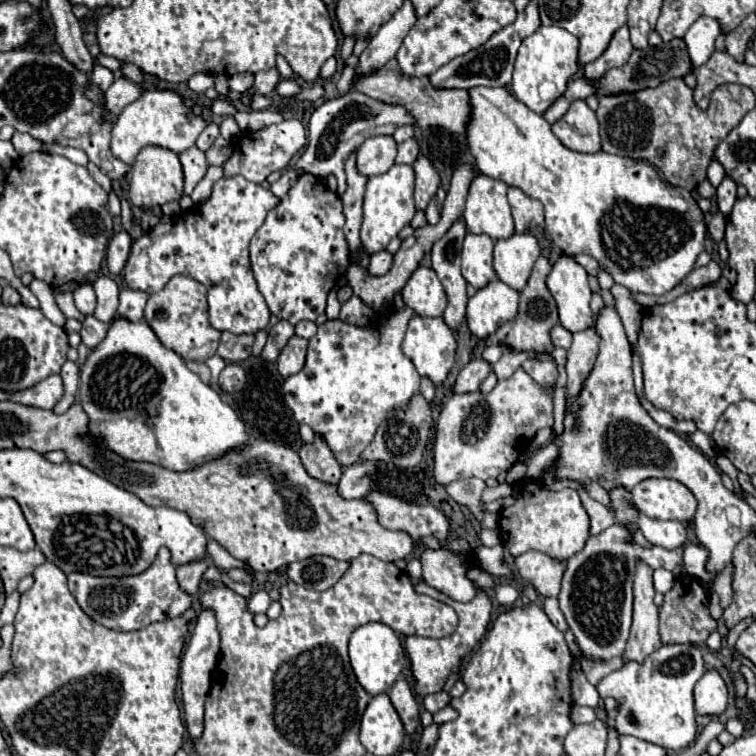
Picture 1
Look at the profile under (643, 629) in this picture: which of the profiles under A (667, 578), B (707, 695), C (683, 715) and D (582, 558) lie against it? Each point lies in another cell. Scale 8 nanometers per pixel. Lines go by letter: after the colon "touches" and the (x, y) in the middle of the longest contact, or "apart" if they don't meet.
A: touches (653, 581)
B: apart
C: touches (645, 657)
D: touches (633, 598)

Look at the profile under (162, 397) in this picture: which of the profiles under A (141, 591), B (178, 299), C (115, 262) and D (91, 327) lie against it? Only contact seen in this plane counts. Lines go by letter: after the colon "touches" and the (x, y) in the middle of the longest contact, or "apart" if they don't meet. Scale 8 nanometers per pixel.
A: apart
B: touches (160, 340)
C: apart
D: touches (104, 336)

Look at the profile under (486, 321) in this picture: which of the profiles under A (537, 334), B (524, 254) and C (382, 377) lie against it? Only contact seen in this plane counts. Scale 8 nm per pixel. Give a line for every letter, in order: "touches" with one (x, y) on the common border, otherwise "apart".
A: touches (506, 321)
B: touches (508, 285)
C: apart

